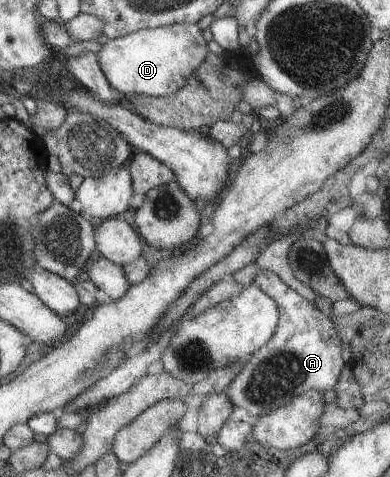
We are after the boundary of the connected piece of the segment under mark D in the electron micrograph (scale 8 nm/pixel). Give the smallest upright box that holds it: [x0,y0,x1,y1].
[96,23,208,97]

